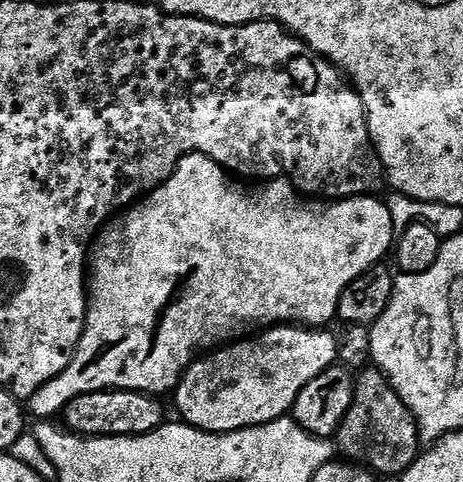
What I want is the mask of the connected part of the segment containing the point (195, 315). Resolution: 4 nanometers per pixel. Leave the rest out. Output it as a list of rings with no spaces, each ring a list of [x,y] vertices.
[[[191,152],[182,156],[179,164],[173,170],[171,177],[162,186],[154,188],[130,208],[120,211],[100,231],[93,244],[93,251],[89,256],[89,299],[87,301],[87,321],[79,339],[79,348],[73,354],[69,366],[57,374],[45,386],[41,386],[31,397],[25,401],[28,413],[39,422],[47,422],[58,417],[73,398],[90,392],[109,392],[113,388],[129,390],[130,392],[147,392],[156,398],[163,398],[174,393],[179,379],[187,372],[191,361],[197,354],[206,353],[220,346],[226,346],[234,341],[250,337],[260,330],[276,326],[327,326],[332,319],[336,319],[341,294],[361,274],[370,268],[376,267],[380,262],[388,259],[393,245],[397,240],[397,233],[393,226],[393,218],[389,218],[389,210],[382,199],[374,195],[353,196],[346,200],[333,200],[328,202],[323,198],[308,198],[300,192],[290,180],[269,180],[259,182],[250,192],[246,183],[240,182],[232,173],[223,168],[213,158],[200,152]]]

